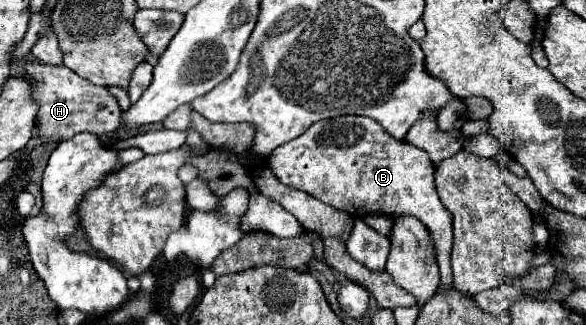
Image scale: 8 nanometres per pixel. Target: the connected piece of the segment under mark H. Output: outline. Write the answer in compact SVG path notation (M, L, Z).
M38 61L24 63L26 79L32 85L32 101L38 103L36 127L38 137L44 143L60 143L64 139L72 139L78 133L112 133L120 127L120 105L108 93L106 87L92 85L90 81L78 77L64 65L48 65Z

